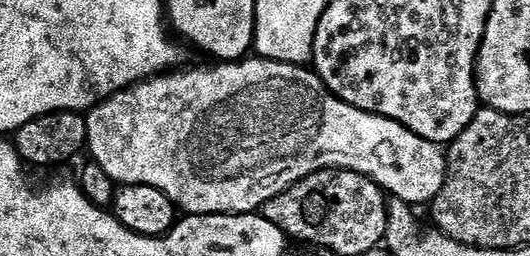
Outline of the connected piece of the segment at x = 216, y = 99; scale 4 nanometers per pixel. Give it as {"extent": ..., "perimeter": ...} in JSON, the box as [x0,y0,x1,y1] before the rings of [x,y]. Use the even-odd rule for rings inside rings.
{"extent":[85,58,447,216],"perimeter":[[[242,58],[236,62],[217,62],[214,63],[214,68],[193,68],[190,72],[186,70],[170,70],[164,74],[158,74],[149,77],[148,80],[143,80],[139,84],[132,84],[129,88],[124,88],[122,92],[116,92],[114,96],[109,96],[107,99],[102,100],[100,104],[96,104],[91,109],[88,109],[85,121],[87,122],[87,152],[90,156],[92,163],[103,166],[103,170],[107,170],[107,174],[113,179],[118,185],[124,186],[127,184],[146,184],[147,186],[155,186],[155,190],[163,190],[163,194],[167,194],[167,198],[171,198],[171,202],[176,206],[182,213],[191,216],[216,216],[218,214],[253,214],[256,213],[260,208],[267,203],[271,198],[275,198],[279,194],[283,194],[287,189],[293,185],[299,183],[303,178],[307,178],[313,172],[322,172],[324,168],[342,168],[348,172],[354,172],[355,174],[363,174],[367,178],[371,178],[381,187],[382,192],[388,194],[392,199],[402,200],[408,204],[414,206],[420,206],[420,204],[428,205],[438,194],[443,190],[443,182],[445,181],[445,162],[447,159],[446,153],[443,151],[442,145],[433,144],[427,138],[419,138],[419,134],[415,134],[411,130],[407,130],[399,122],[394,120],[388,120],[382,116],[373,116],[370,112],[364,112],[359,110],[355,106],[351,106],[347,102],[343,102],[334,96],[332,92],[326,88],[325,83],[318,78],[317,73],[310,70],[308,67],[300,64],[280,64],[274,60],[262,60],[260,58]]]}

